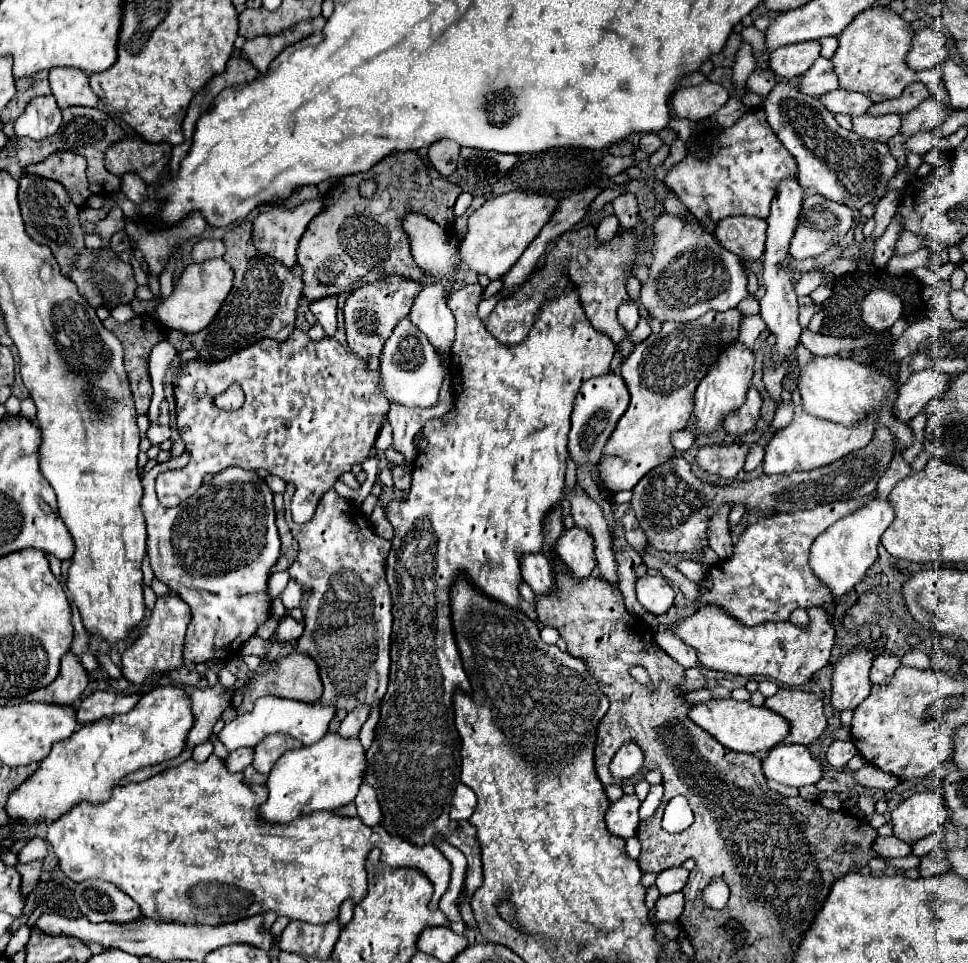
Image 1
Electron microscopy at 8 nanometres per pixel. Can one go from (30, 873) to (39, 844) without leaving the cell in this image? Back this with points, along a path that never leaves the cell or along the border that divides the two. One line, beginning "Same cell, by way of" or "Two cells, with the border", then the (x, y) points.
Two cells, with the border (19, 862), (29, 863), (37, 860), (42, 861)

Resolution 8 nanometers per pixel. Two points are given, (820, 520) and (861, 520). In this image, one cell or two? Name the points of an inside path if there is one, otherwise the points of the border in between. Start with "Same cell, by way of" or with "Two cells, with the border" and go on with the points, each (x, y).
Two cells, with the border (811, 546), (817, 539), (817, 536), (825, 532), (829, 526), (835, 524), (837, 520), (864, 508), (867, 504), (873, 502), (875, 496)

